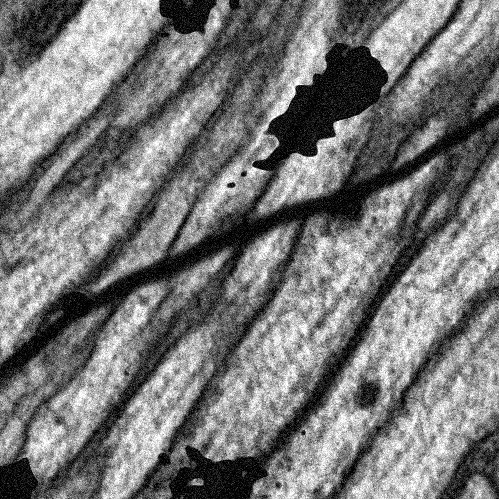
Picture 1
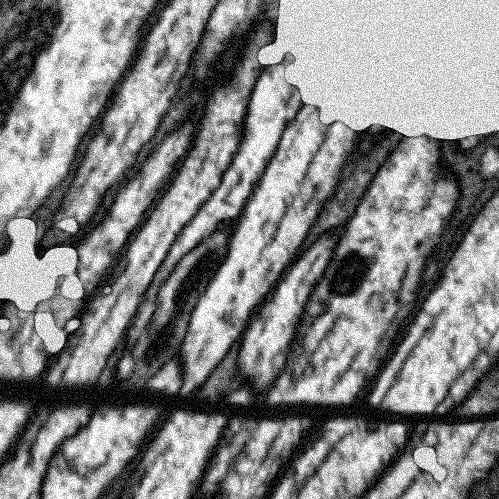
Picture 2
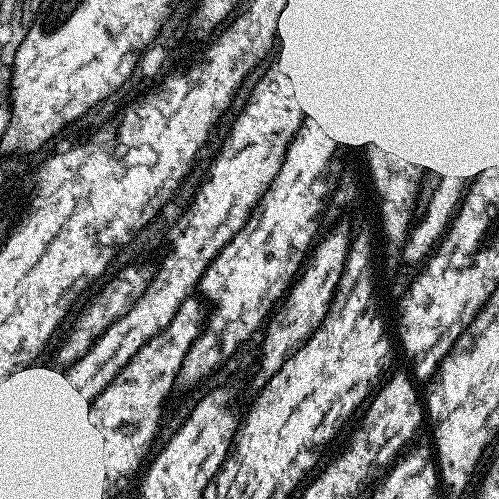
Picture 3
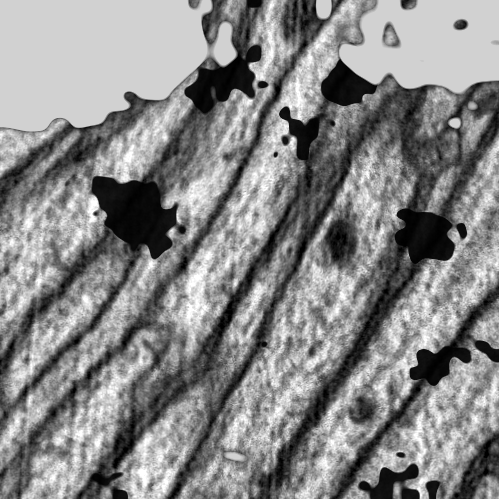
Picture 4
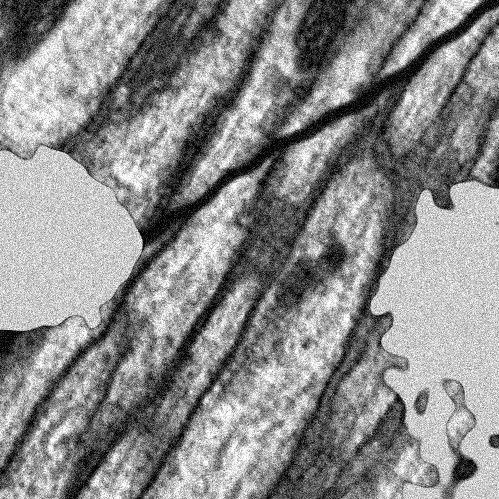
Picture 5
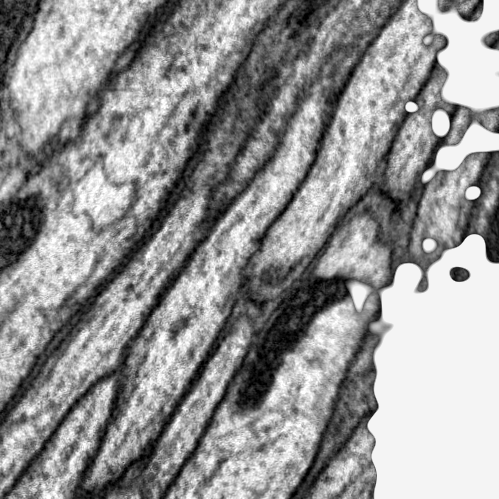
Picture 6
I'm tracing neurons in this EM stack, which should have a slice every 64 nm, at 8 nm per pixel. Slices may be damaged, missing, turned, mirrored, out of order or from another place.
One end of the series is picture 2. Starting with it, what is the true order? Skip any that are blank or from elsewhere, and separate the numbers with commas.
2, 1, 4, 3, 5, 6

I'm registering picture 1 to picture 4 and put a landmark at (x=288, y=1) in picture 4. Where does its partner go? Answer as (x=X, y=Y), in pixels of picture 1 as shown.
(x=332, y=10)

